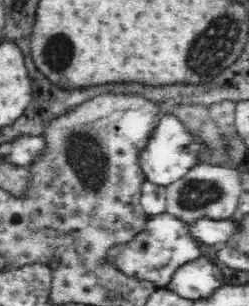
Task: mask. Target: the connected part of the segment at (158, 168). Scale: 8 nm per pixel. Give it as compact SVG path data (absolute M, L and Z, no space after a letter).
M166 112L159 116L146 144L139 150L138 162L147 181L155 185L166 186L177 181L193 165L196 165L194 163L195 153L196 145L194 145L183 124L173 114Z

